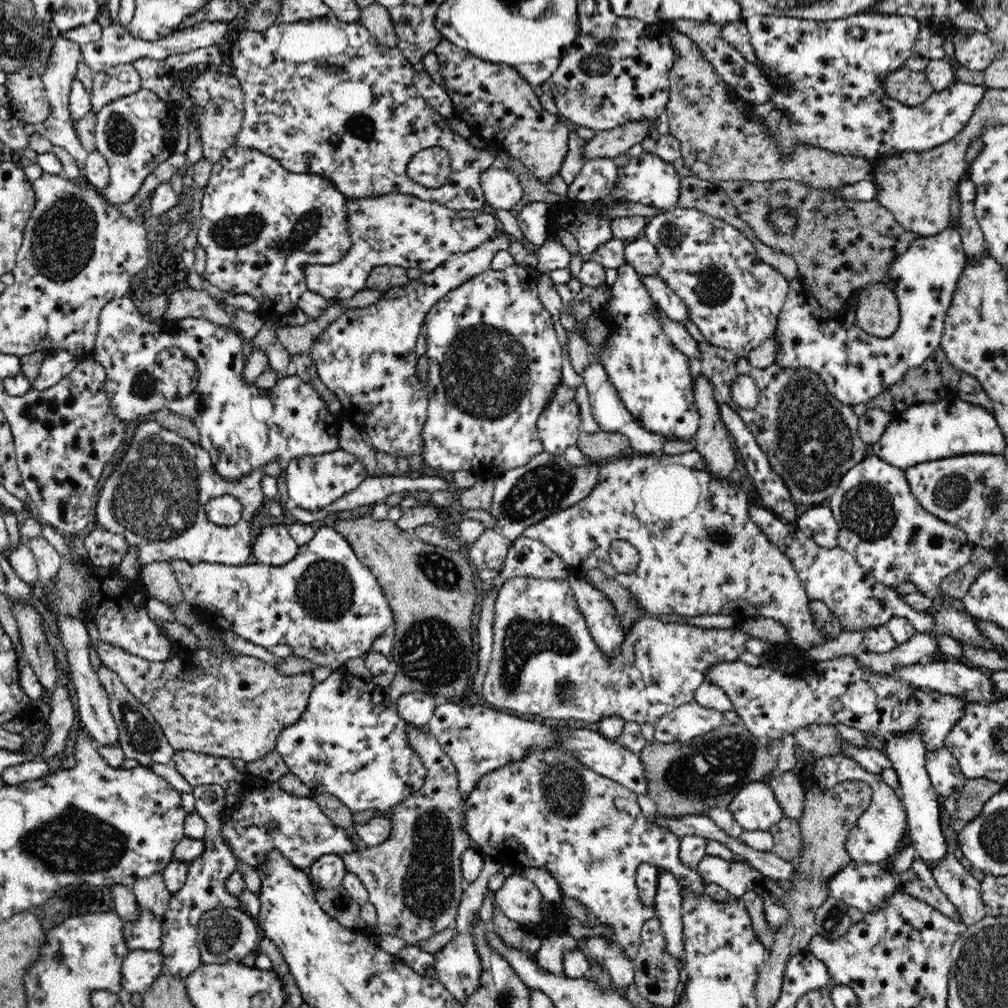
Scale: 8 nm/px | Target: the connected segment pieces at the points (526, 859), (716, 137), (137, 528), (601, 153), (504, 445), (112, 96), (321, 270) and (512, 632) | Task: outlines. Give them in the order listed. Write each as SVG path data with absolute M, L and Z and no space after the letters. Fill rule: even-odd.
M567 725L552 726L550 729L552 729L552 744L550 744L550 746L546 746L546 748L537 748L537 746L534 746L534 748L526 750L526 756L524 756L524 758L520 758L520 760L516 762L508 762L508 764L504 764L504 766L492 770L492 772L484 774L484 776L476 782L476 786L472 788L471 794L466 798L465 802L467 805L467 811L465 812L465 829L470 835L471 847L494 862L497 862L507 871L519 870L524 866L541 866L542 868L545 868L545 870L548 870L548 872L558 881L560 888L563 889L564 895L572 896L572 898L580 900L580 902L587 907L588 914L594 922L592 926L598 926L598 923L600 922L609 923L610 926L614 928L615 932L611 941L615 942L617 946L621 946L628 958L635 959L636 952L638 952L638 948L640 948L641 930L644 923L647 920L656 918L655 905L643 906L642 901L640 900L639 888L635 879L638 865L642 864L642 862L649 862L659 868L665 868L666 870L673 872L680 888L684 889L684 893L686 893L688 897L692 897L692 899L697 899L698 897L706 895L705 884L702 877L698 874L697 869L688 868L680 861L680 838L671 832L666 832L665 830L658 828L658 825L655 824L654 821L648 819L642 813L638 803L638 795L632 793L630 789L619 782L594 772L594 770L579 762L571 750L566 750L565 744L563 744L563 738L561 738L561 732L564 729L570 729Z
M675 28L669 30L668 36L675 50L676 59L669 73L669 102L665 112L668 112L669 132L680 141L681 156L695 177L704 181L794 180L815 189L836 189L871 179L872 161L864 157L832 152L807 142L798 142L792 148L779 148L777 136L767 128L764 119L760 119L754 111L748 111L748 106L751 104L742 100L739 94L716 73L706 55L700 51L700 47Z
M156 419L142 421L140 424L138 424L132 440L130 441L130 444L128 444L128 448L126 448L126 451L114 465L111 474L103 483L95 507L96 525L98 525L100 528L108 530L109 532L112 532L112 534L120 534L121 537L127 541L129 548L136 547L136 549L138 549L138 563L140 564L140 568L146 568L148 564L162 561L171 564L172 562L176 562L176 560L182 560L183 562L188 562L189 564L200 564L200 562L206 562L211 566L214 566L216 563L228 566L243 566L253 561L252 543L254 542L255 534L251 531L251 520L258 518L260 514L264 512L265 506L267 504L267 499L265 498L264 491L261 487L261 480L264 475L264 471L258 469L255 470L255 472L252 473L249 477L245 476L241 479L238 479L237 481L226 481L222 479L218 473L216 473L209 452L205 448L202 448L202 445L194 444L187 438L180 436L177 432L164 428ZM224 495L233 496L236 498L236 500L240 501L240 504L242 504L241 518L238 520L237 524L220 526L208 520L208 513L206 513L205 509L206 503L213 498Z
M641 119L614 126L610 130L601 130L592 137L583 148L585 158L612 158L627 152L631 146L642 142L651 135L656 120Z
M513 263L504 270L488 269L478 276L456 286L450 290L444 298L440 298L430 310L424 326L426 326L427 349L425 355L428 357L428 381L431 385L431 398L429 400L427 419L421 430L421 438L425 442L423 453L421 454L423 465L427 468L444 468L448 472L458 470L468 470L476 474L479 478L496 478L507 470L524 466L530 462L537 454L544 452L544 445L539 437L537 420L540 412L544 410L546 402L552 398L552 392L556 384L560 384L562 377L562 353L561 342L556 335L556 319L550 315L548 310L540 300L538 292L538 277L532 269L520 264Z
M132 63L118 64L94 73L94 84L90 94L91 111L99 113L103 106L120 98L126 98L142 89L140 72Z
M383 194L374 198L347 197L347 230L353 243L350 250L333 265L309 265L305 270L308 290L332 298L334 302L352 298L364 289L370 272L376 266L388 264L402 268L420 268L431 273L452 255L478 248L500 230L494 214L483 213L473 218L462 218L458 211L438 203L420 200L412 195Z
M515 577L510 578L504 582L504 585L499 588L497 598L494 603L494 618L493 618L493 652L492 660L490 660L490 666L486 671L484 677L483 689L481 692L482 698L487 704L498 711L508 712L509 714L515 714L521 718L531 718L543 721L546 718L556 718L556 720L582 720L582 722L598 722L600 718L604 716L620 716L628 722L637 722L639 725L642 723L654 724L659 718L662 718L665 714L672 712L679 706L688 704L694 701L694 694L698 687L704 683L704 672L710 669L713 665L720 662L733 662L738 660L739 656L748 652L746 649L746 643L750 638L747 632L744 632L740 626L734 626L733 628L702 628L701 626L692 626L687 622L664 622L661 617L658 616L642 616L642 618L634 624L632 630L625 635L625 639L621 644L620 652L612 658L607 660L603 656L603 652L596 647L594 639L590 636L587 622L584 615L580 612L580 607L576 601L576 596L570 587L568 578L562 579L542 579L534 577Z

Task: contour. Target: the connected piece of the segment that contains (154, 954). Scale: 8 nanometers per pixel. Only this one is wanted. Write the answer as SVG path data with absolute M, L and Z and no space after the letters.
M129 950L121 968L121 985L132 994L143 993L165 972L165 956L156 950Z

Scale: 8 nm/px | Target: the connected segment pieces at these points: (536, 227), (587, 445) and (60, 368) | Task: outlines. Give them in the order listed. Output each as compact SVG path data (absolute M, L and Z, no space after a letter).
M534 201L517 214L517 224L523 235L522 241L539 247L548 238L549 206L549 203Z
M599 431L593 434L582 432L576 446L587 457L597 461L610 456L618 456L630 450L630 441L625 434Z
M55 350L49 355L45 355L40 375L32 383L32 389L44 390L55 386L61 378L76 368L77 363L74 354L64 350Z

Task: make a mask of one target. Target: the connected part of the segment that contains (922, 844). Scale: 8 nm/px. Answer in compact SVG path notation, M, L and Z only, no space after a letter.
M918 733L896 735L886 743L886 755L899 778L899 795L906 811L911 844L917 855L932 868L938 860L944 858L944 854L948 852L948 846L940 827L942 812L938 804L939 795L935 792L928 771L925 769L927 754L924 742Z

